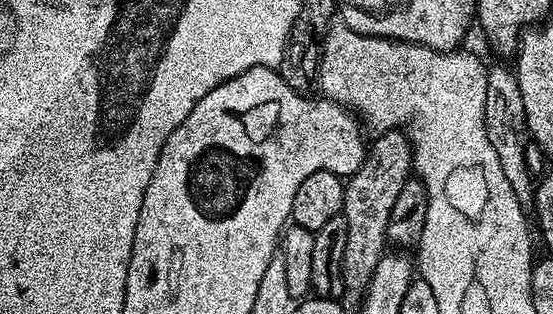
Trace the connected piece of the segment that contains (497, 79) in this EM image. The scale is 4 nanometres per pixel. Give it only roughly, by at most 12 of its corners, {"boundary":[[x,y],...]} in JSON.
{"boundary":[[487,69],[485,128],[523,209],[536,184],[526,160],[517,75]]}

